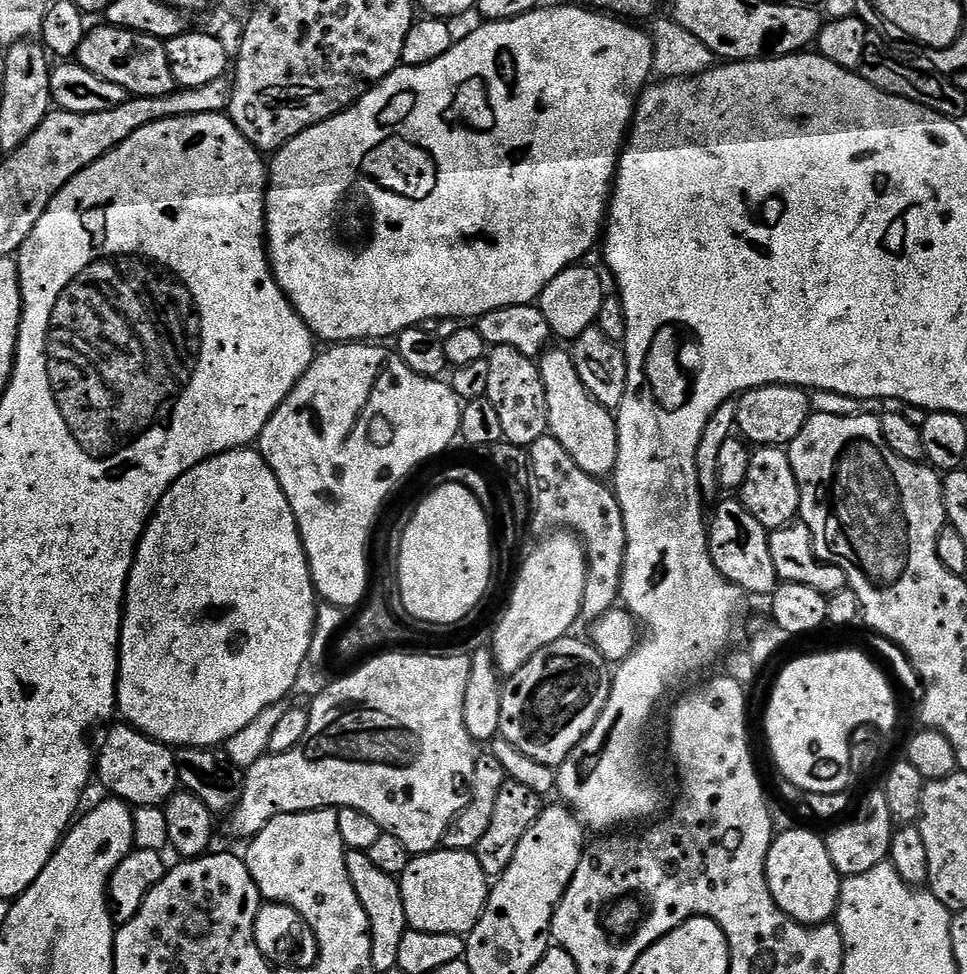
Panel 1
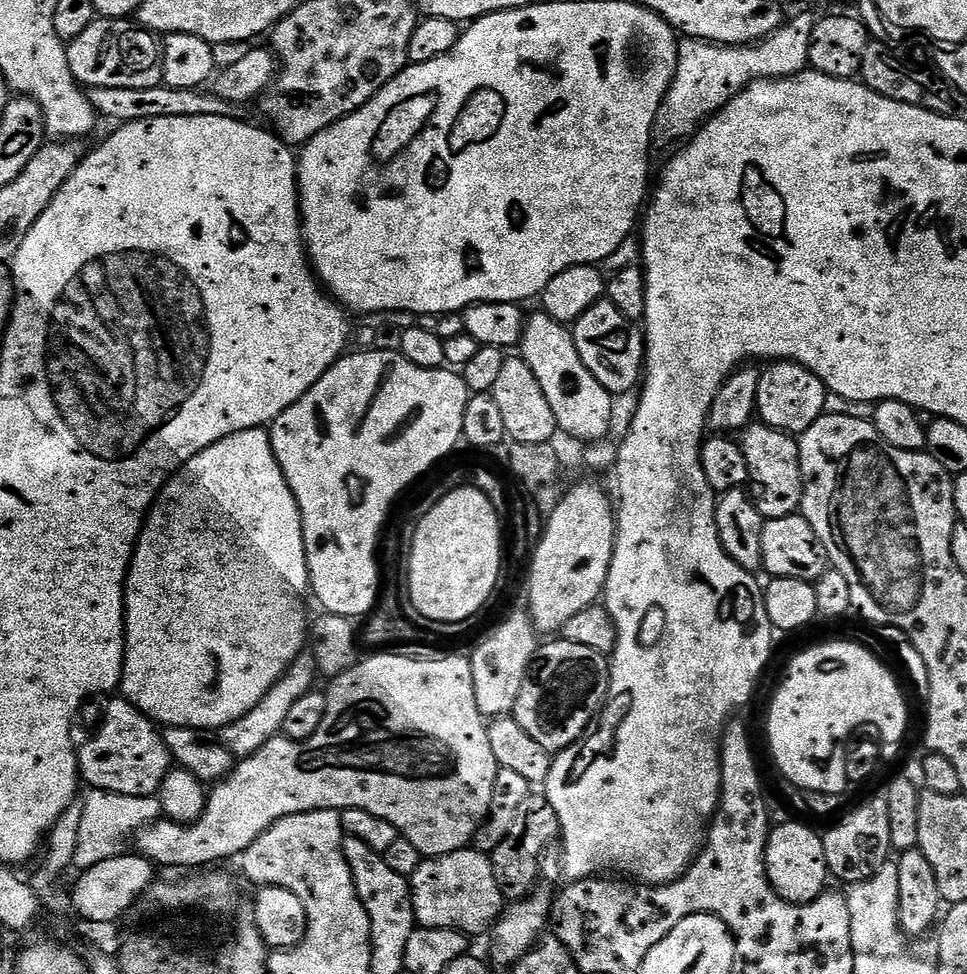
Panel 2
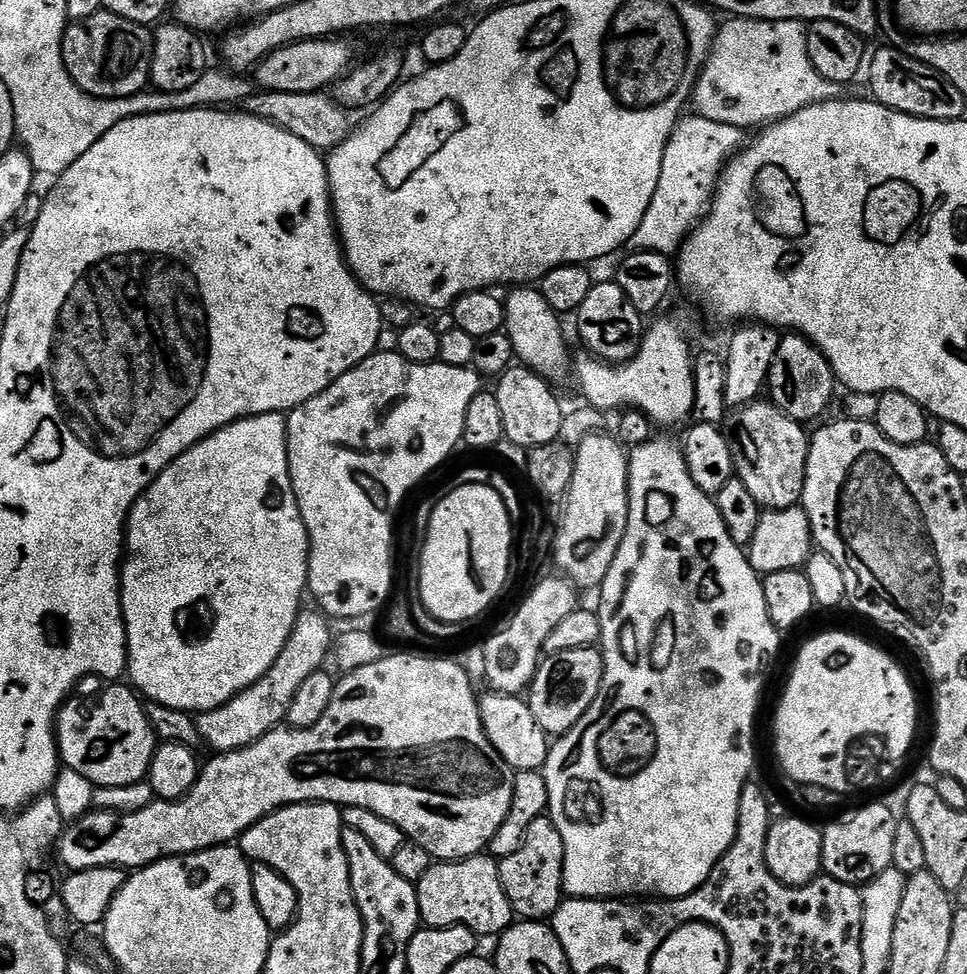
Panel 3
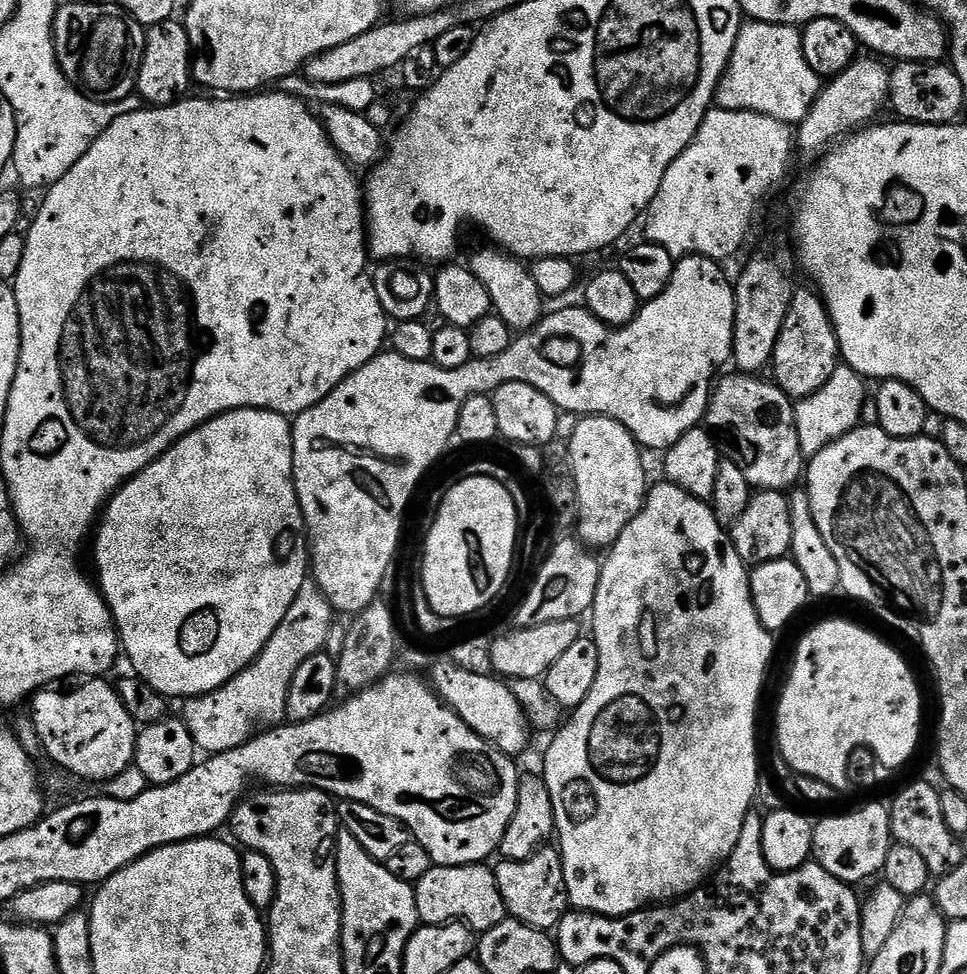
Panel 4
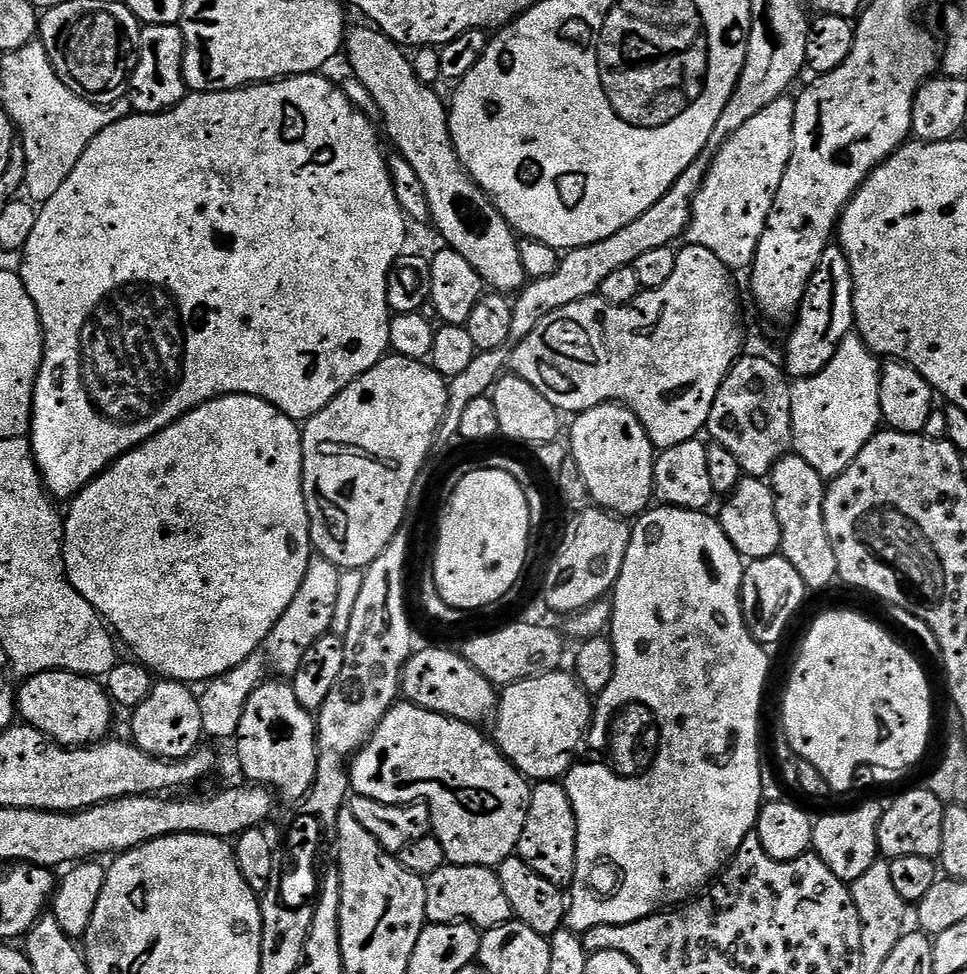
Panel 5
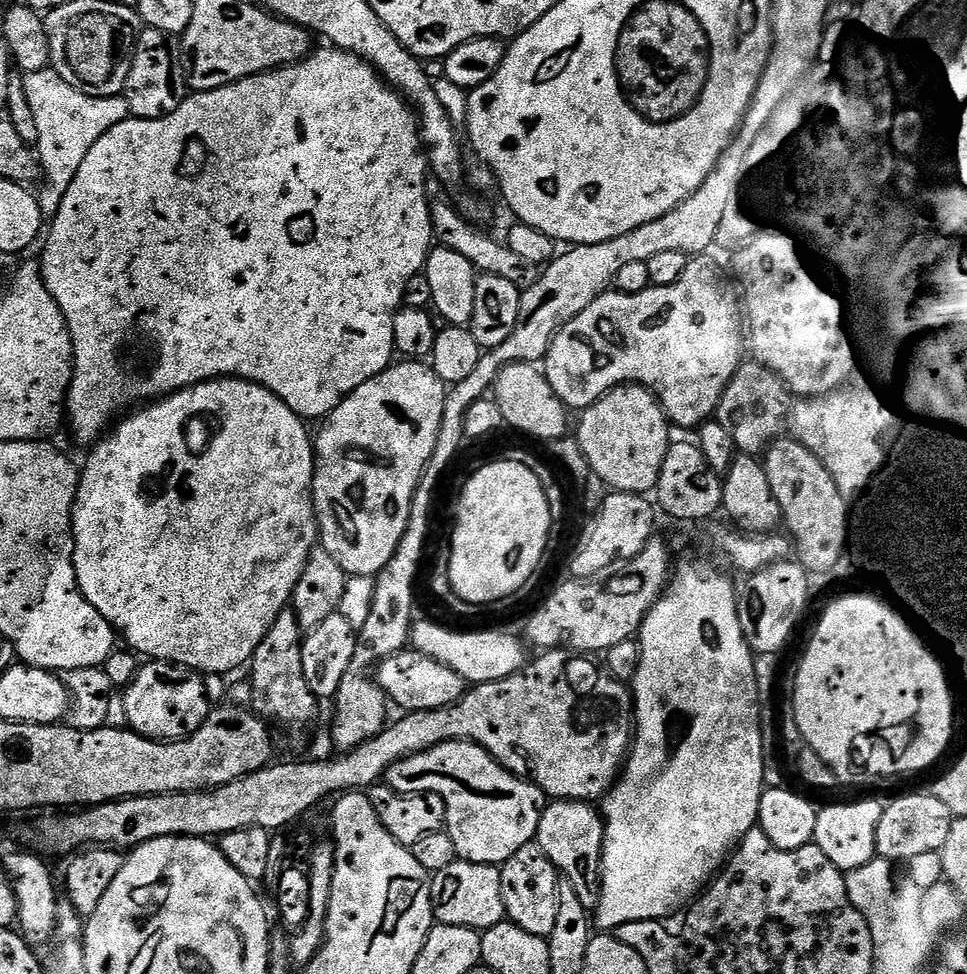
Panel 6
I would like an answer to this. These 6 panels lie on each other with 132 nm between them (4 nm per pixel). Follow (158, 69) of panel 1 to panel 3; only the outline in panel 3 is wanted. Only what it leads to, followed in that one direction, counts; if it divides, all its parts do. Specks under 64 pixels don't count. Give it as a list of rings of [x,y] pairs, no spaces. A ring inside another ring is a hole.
[[[102,10],[94,18],[69,23],[64,30],[64,65],[70,78],[90,96],[117,100],[145,91],[149,83],[146,40],[140,37],[141,25]]]

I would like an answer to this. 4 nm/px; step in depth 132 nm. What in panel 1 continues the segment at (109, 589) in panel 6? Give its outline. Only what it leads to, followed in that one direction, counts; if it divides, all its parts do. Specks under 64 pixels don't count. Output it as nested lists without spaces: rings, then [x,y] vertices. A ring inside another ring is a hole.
[[[249,446],[246,448],[235,448],[229,452],[223,452],[217,456],[211,456],[206,462],[202,462],[198,466],[194,466],[194,470],[190,470],[186,474],[182,474],[182,478],[178,478],[178,482],[174,482],[174,486],[170,486],[170,490],[166,495],[160,499],[160,505],[156,507],[156,511],[152,513],[152,519],[149,520],[147,528],[144,530],[143,536],[140,538],[139,544],[136,545],[136,556],[132,560],[133,573],[139,574],[139,572],[160,572],[160,576],[168,584],[171,591],[168,596],[160,594],[158,590],[158,584],[154,580],[148,578],[138,578],[138,576],[129,577],[128,589],[124,592],[124,615],[120,621],[120,673],[116,679],[116,707],[119,715],[132,727],[140,731],[143,736],[148,736],[151,740],[157,740],[159,744],[167,744],[173,749],[179,750],[182,748],[207,748],[209,750],[215,749],[217,746],[224,745],[230,738],[234,738],[234,734],[238,734],[238,730],[246,730],[246,726],[250,726],[250,722],[254,722],[254,718],[258,718],[258,714],[262,714],[262,710],[266,710],[270,706],[281,703],[285,699],[284,695],[288,691],[295,689],[296,679],[299,678],[300,671],[302,670],[302,662],[308,657],[308,651],[310,650],[310,642],[312,641],[312,630],[316,623],[316,613],[318,611],[318,604],[315,599],[308,600],[308,592],[310,596],[310,589],[312,588],[312,575],[308,569],[308,559],[304,553],[304,543],[300,540],[300,531],[296,525],[296,519],[294,518],[294,510],[290,510],[290,502],[286,498],[286,494],[282,494],[282,486],[278,486],[278,478],[274,478],[274,470],[270,470],[270,466],[266,463],[262,457],[260,457],[259,451],[255,447]],[[225,594],[232,594],[230,597],[230,603],[232,608],[229,613],[224,616],[217,616],[212,618],[205,618],[199,616],[199,611],[202,606],[208,602],[208,600],[222,600],[227,596]],[[268,612],[289,612],[290,615],[296,616],[293,620],[283,620],[280,616],[268,616]]]

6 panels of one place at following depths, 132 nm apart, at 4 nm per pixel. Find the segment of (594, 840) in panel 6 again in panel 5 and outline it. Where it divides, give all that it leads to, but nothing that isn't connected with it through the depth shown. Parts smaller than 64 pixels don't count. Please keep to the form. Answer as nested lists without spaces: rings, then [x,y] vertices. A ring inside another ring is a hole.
[[[542,780],[531,785],[530,806],[526,814],[526,826],[522,826],[522,838],[518,838],[515,855],[530,870],[542,874],[550,882],[561,886],[571,885],[576,879],[576,855],[578,854],[578,826],[574,806],[566,794],[563,783]]]

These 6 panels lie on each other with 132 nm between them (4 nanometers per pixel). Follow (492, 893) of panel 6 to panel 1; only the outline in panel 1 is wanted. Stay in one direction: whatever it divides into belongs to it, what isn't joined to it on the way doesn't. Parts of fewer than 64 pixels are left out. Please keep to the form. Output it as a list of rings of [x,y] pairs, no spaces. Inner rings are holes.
[[[439,851],[413,855],[398,878],[408,927],[413,932],[464,936],[480,921],[488,903],[490,877],[482,870],[475,851]]]

